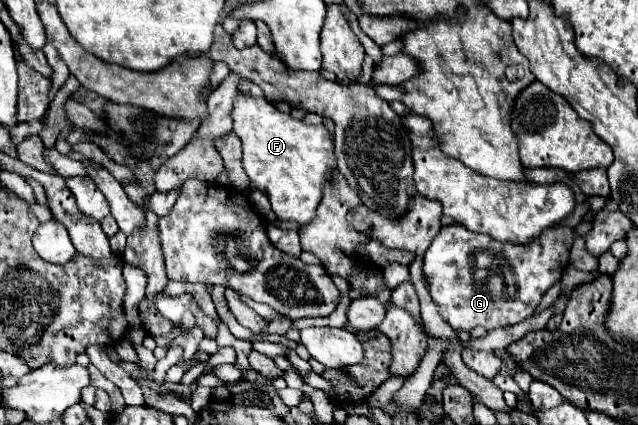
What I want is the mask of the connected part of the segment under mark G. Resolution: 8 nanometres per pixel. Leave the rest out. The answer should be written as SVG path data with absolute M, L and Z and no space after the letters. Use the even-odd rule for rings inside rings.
M451 225L451 227L443 227L439 231L439 235L435 237L425 252L423 258L426 258L426 261L423 273L429 283L431 297L435 299L435 303L439 303L439 311L441 311L443 319L447 319L447 323L451 327L455 327L455 331L471 331L473 327L479 327L479 325L485 327L487 331L499 329L499 327L509 327L509 325L521 323L523 319L533 315L533 311L537 309L537 305L539 305L541 297L547 293L547 289L555 281L561 279L561 273L567 267L569 249L571 249L573 239L575 239L575 231L571 227L555 227L553 231L547 231L547 235L543 235L543 239L535 239L535 243L531 243L531 247L515 247L513 243L499 243L499 241L491 239L489 235L473 233L463 225ZM495 263L509 265L511 273L507 273L507 269L499 269Z

